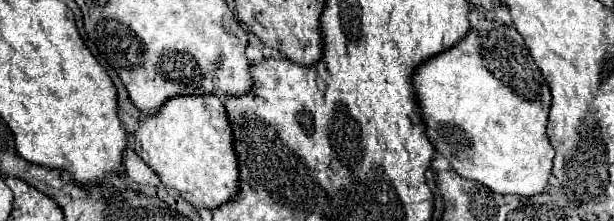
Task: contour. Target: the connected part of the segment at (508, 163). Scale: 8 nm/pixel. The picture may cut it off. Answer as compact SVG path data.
M492 17L478 19L478 25L470 27L462 41L414 69L412 87L428 139L460 177L478 181L502 195L536 195L546 191L554 159L554 149L546 135L550 89L516 29L500 25Z

